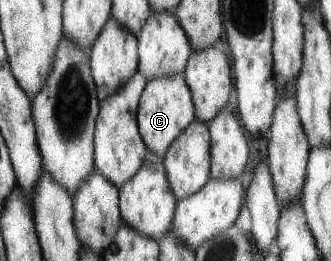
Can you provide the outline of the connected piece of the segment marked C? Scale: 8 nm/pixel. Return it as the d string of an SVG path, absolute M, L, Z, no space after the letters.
M184 74L163 75L163 77L155 77L155 79L147 81L139 95L135 115L139 135L141 135L146 149L163 157L171 143L193 121L193 118L195 118L195 108L191 92L185 83Z

